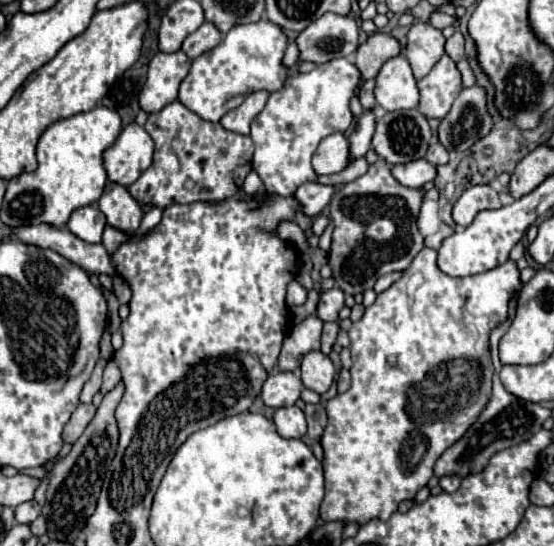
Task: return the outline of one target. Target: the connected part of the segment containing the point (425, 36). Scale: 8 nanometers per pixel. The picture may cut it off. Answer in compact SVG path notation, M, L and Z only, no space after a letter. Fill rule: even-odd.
M416 22L406 34L406 60L412 66L414 78L422 80L444 54L444 42L440 30L428 22Z

